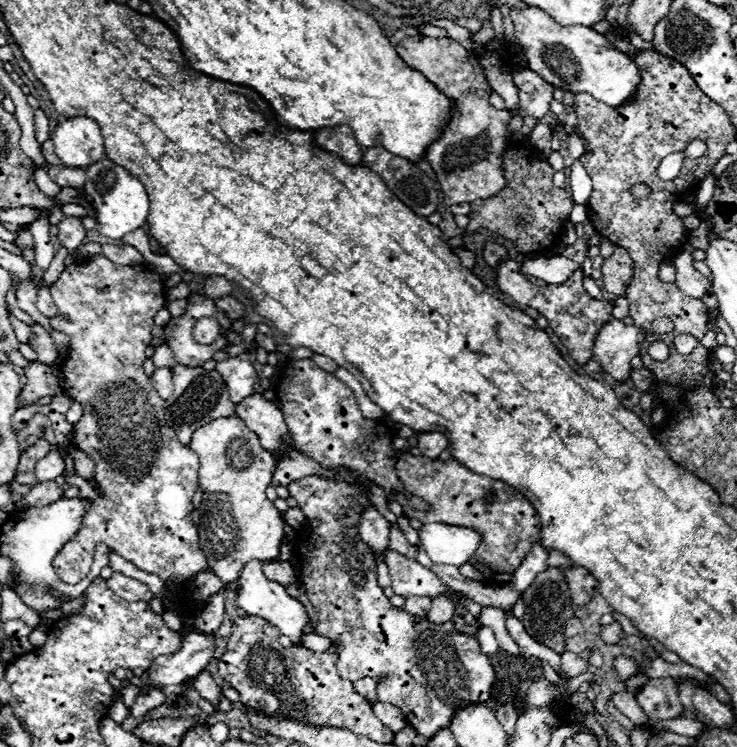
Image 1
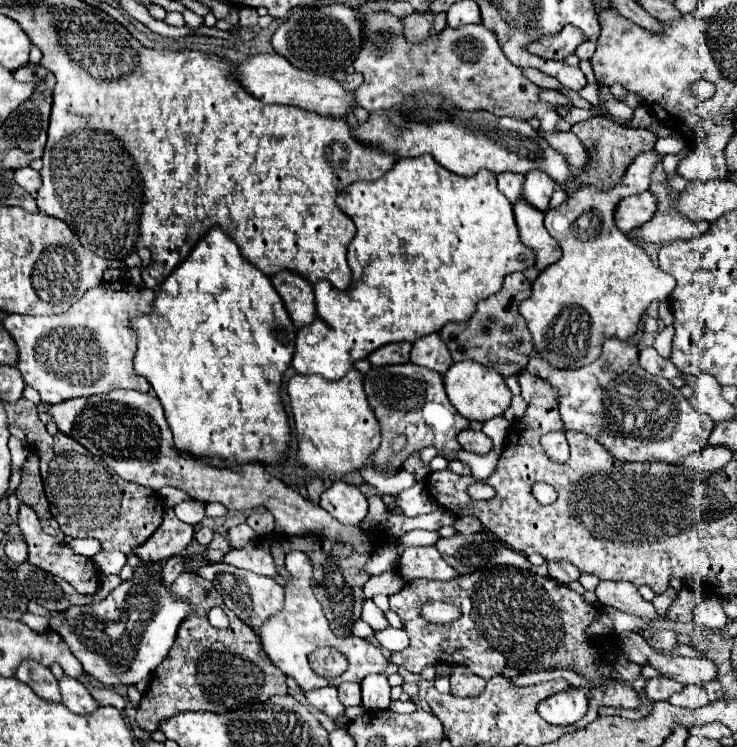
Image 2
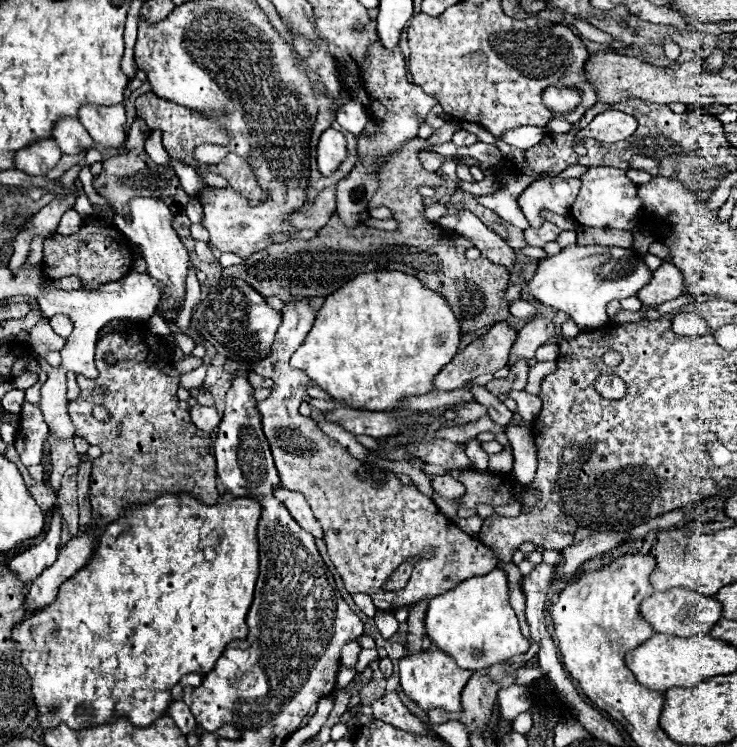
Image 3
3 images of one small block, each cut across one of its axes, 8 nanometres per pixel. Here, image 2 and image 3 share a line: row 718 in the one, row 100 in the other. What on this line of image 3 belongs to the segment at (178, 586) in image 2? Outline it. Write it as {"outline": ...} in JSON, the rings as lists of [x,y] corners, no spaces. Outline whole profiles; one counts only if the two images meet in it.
{"outline":[[[152,92],[150,94],[144,94],[144,96],[140,96],[136,100],[136,112],[148,124],[150,130],[162,130],[164,148],[166,148],[166,152],[172,158],[184,160],[184,162],[188,162],[190,166],[196,166],[196,168],[198,168],[198,162],[192,158],[192,152],[194,152],[196,146],[204,146],[204,144],[226,144],[228,142],[226,132],[214,120],[208,120],[202,114],[192,112],[192,110],[188,110],[184,106],[174,104],[174,102],[162,100],[162,98],[154,96]]]}

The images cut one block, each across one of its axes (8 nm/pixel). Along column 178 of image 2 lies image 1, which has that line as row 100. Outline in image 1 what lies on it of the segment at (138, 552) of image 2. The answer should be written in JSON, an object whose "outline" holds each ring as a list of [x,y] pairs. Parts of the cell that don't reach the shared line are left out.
{"outline":[[[522,70],[512,74],[514,84],[518,88],[518,98],[520,98],[520,114],[532,116],[532,118],[544,118],[546,112],[550,110],[550,102],[554,86],[544,82],[534,70]]]}

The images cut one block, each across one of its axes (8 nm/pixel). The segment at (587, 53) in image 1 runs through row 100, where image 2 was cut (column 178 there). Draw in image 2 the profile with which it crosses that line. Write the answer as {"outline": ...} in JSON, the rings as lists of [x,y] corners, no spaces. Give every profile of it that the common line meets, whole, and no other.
{"outline":[[[136,564],[136,574],[132,580],[122,582],[116,590],[108,594],[106,600],[86,606],[72,606],[64,614],[66,622],[56,630],[62,640],[70,646],[72,654],[82,662],[82,668],[88,676],[94,676],[104,686],[132,686],[142,680],[150,680],[152,672],[158,668],[158,664],[166,658],[170,652],[180,622],[194,610],[192,604],[184,600],[174,600],[170,590],[160,584],[160,574],[148,572],[150,564]]]}

